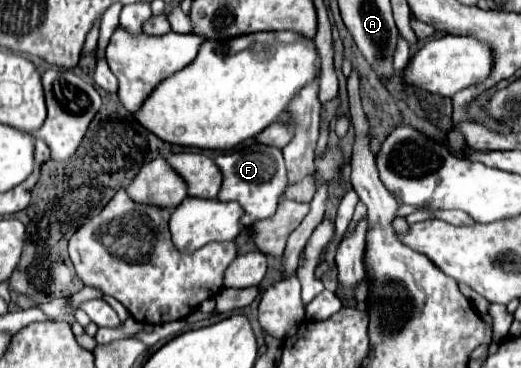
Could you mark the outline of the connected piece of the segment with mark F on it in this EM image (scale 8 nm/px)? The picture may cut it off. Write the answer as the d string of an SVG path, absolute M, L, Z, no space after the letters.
M255 142L249 146L237 148L233 152L219 154L215 158L215 164L219 164L223 172L223 186L217 198L223 202L235 200L241 204L241 208L245 210L245 216L241 220L243 226L251 226L275 214L279 198L287 188L287 170L285 170L285 160L279 148Z

